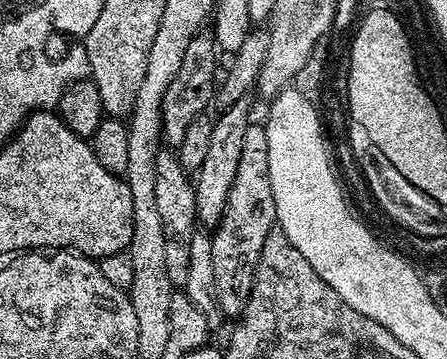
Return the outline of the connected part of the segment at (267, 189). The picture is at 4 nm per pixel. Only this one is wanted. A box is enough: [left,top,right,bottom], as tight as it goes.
[211,122,277,318]

